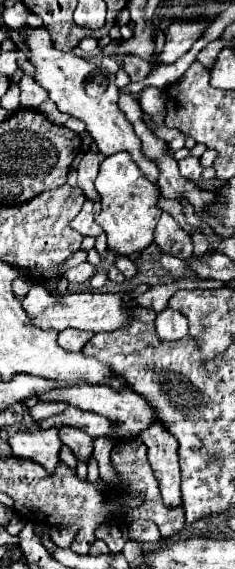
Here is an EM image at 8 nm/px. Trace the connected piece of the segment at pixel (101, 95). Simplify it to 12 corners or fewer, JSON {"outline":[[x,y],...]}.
{"outline":[[43,27],[17,29],[35,83],[85,121],[103,155],[155,163],[117,107],[115,75],[55,49]]}

